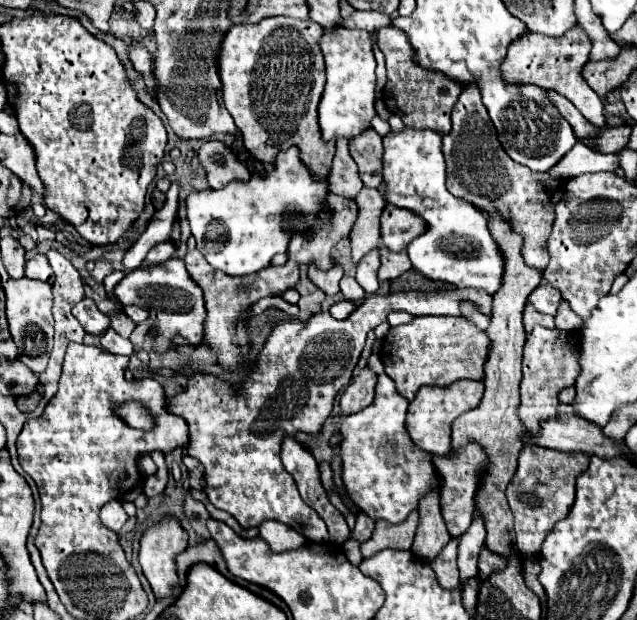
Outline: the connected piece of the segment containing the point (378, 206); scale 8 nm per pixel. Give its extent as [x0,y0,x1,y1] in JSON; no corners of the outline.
[351,188,385,262]

